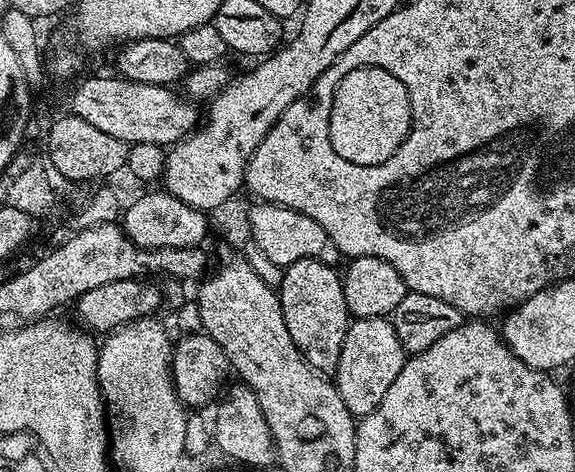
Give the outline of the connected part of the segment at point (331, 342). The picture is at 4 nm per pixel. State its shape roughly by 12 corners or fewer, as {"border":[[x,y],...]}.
{"border":[[313,258],[278,293],[303,358],[333,375],[352,321],[343,277]]}

